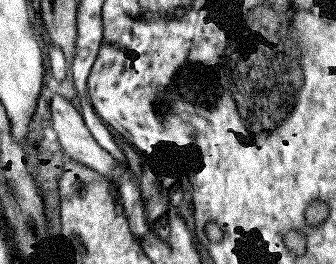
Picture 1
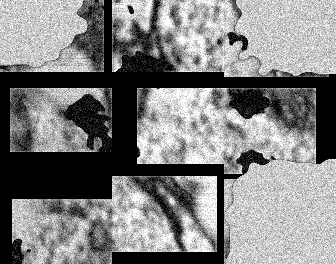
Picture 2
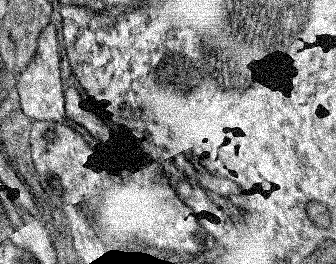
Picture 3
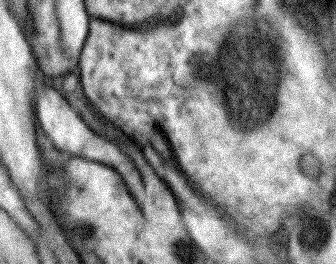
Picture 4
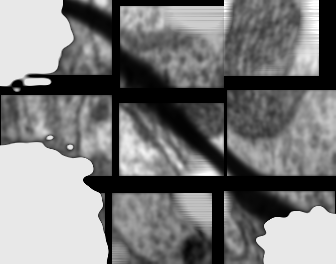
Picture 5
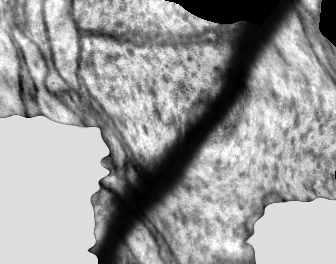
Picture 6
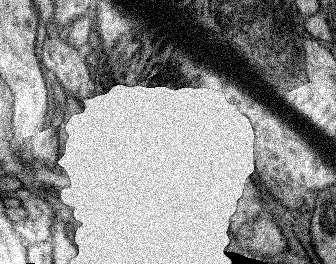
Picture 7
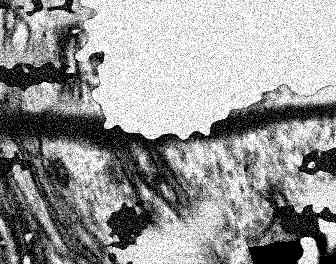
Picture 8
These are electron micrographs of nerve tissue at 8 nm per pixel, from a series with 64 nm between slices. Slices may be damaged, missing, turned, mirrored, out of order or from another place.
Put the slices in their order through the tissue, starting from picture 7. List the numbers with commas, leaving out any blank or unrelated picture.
7, 4, 2, 6, 1, 5, 8, 3

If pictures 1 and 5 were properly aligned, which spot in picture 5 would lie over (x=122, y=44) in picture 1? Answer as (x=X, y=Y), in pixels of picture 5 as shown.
(x=124, y=29)

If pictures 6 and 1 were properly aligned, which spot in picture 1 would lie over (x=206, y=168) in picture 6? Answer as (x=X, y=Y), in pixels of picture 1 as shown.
(x=257, y=170)

